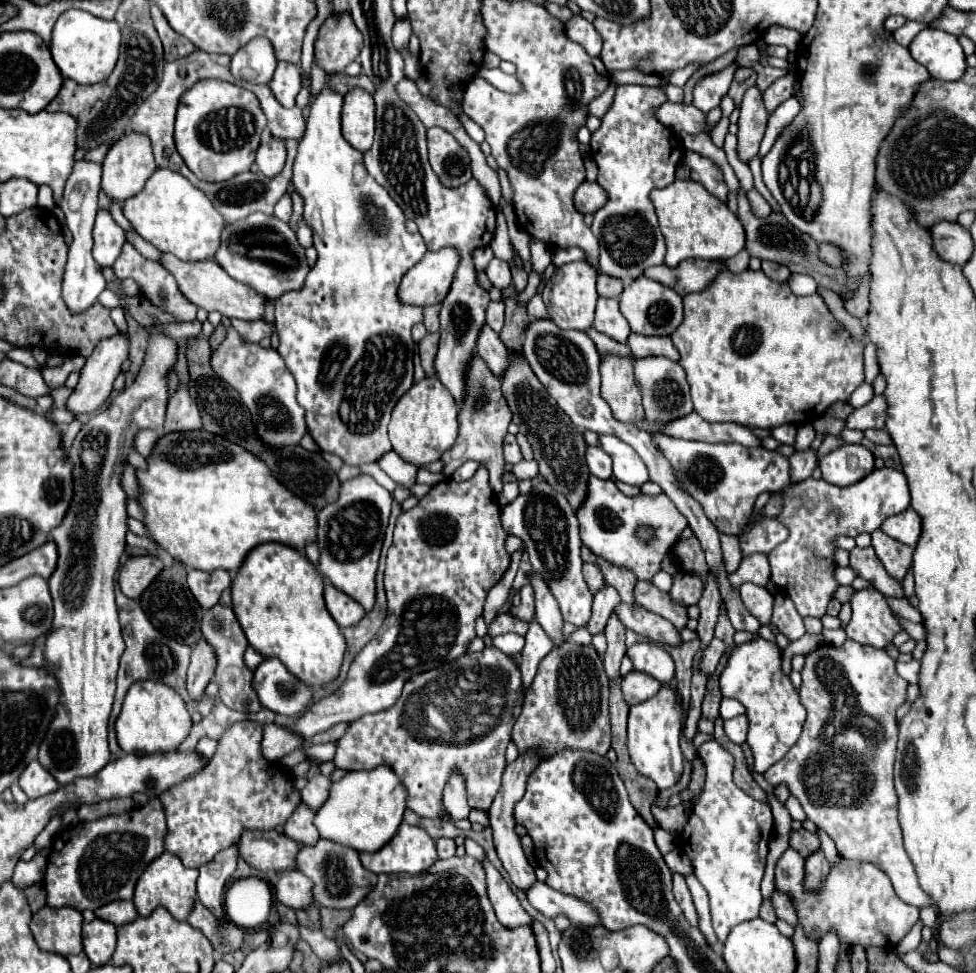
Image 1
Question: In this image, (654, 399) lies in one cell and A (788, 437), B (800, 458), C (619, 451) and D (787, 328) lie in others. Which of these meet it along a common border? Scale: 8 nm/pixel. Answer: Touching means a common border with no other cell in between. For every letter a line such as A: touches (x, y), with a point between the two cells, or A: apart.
A: apart
B: apart
C: apart
D: touches (688, 384)

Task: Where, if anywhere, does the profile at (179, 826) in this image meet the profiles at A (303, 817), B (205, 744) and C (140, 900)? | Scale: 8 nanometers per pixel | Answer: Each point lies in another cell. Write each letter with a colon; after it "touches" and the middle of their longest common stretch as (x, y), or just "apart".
A: touches (292, 813)
B: touches (214, 751)
C: touches (180, 860)

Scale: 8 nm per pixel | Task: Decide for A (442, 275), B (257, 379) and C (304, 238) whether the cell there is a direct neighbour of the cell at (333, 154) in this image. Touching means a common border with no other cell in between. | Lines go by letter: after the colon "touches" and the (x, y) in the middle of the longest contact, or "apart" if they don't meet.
A: touches (400, 283)
B: touches (295, 388)
C: touches (311, 230)

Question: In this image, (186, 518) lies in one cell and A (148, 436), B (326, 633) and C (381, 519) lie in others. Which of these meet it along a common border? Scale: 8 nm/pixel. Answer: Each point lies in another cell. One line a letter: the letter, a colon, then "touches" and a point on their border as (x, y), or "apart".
A: touches (153, 446)
B: touches (267, 542)
C: touches (316, 526)

